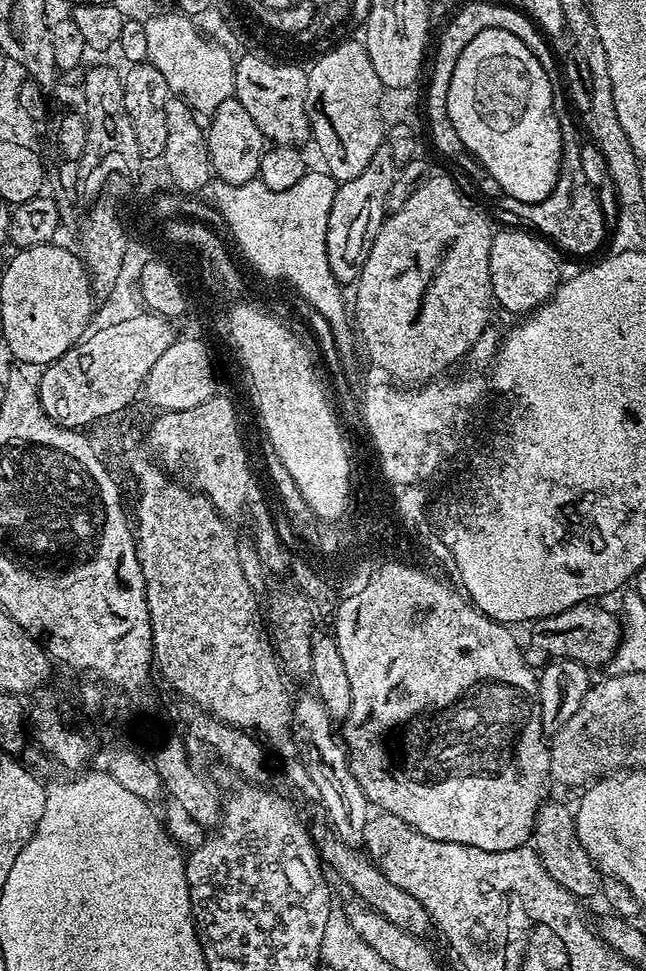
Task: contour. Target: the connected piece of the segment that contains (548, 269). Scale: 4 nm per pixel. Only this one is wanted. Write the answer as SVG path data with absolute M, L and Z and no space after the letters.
M508 226L503 230L505 232L497 231L493 235L490 246L492 299L508 312L535 313L541 304L548 302L562 283L560 264L556 261L557 253L549 241L523 227Z

